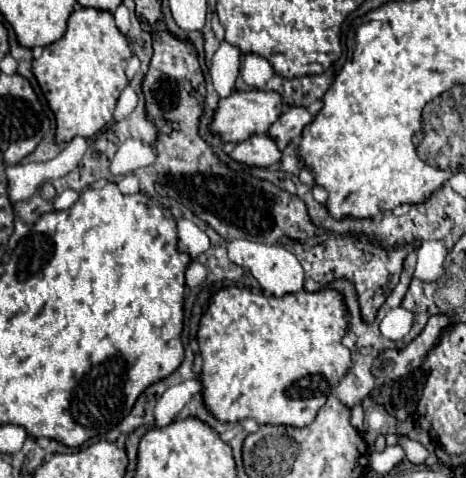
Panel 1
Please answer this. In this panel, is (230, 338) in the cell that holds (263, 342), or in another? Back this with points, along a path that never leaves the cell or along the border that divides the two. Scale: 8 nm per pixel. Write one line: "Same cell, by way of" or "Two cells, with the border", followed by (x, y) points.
Same cell, by way of (244, 359)

